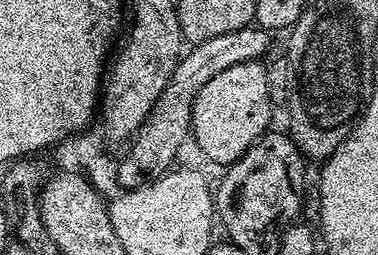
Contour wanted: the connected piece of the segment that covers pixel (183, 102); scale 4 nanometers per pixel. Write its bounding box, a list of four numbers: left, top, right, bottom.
[120,26,271,185]

